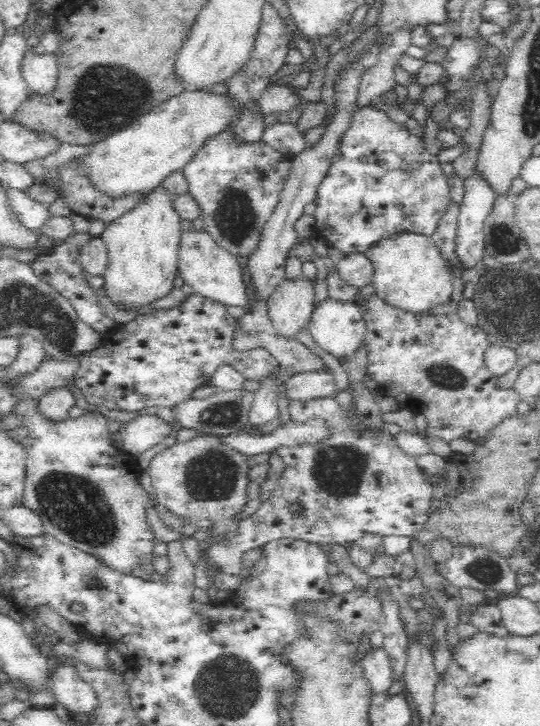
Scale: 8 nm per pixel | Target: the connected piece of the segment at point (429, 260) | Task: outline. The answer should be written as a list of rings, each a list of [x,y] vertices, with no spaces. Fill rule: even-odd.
[[[398,232],[378,240],[372,248],[362,252],[374,267],[374,294],[388,304],[406,312],[422,312],[451,300],[452,275],[446,270],[440,249],[430,236],[418,232]]]

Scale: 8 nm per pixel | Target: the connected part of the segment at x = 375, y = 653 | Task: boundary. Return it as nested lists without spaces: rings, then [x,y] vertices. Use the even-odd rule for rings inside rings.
[[[384,646],[368,651],[361,659],[361,665],[365,668],[365,677],[369,680],[373,692],[384,692],[390,688],[393,682],[393,668]]]

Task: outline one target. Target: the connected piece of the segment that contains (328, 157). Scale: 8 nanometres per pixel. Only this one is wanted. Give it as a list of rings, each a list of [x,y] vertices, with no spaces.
[[[352,66],[345,72],[345,75],[341,76],[341,79],[337,80],[337,84],[333,88],[335,113],[325,133],[313,147],[306,148],[295,156],[291,164],[292,168],[288,182],[286,182],[281,194],[281,199],[262,229],[260,240],[257,242],[254,252],[246,257],[248,274],[252,276],[252,286],[254,286],[254,294],[256,294],[256,302],[252,305],[248,304],[245,310],[237,314],[239,327],[242,329],[242,333],[246,333],[246,335],[255,337],[260,335],[261,332],[273,332],[274,330],[270,315],[268,314],[267,302],[270,295],[276,290],[277,284],[284,280],[284,267],[289,250],[296,243],[300,242],[297,232],[294,230],[294,222],[305,213],[304,209],[307,204],[315,202],[318,185],[322,182],[326,173],[328,173],[330,162],[332,162],[336,150],[338,150],[338,140],[340,140],[343,132],[346,132],[346,128],[350,126],[353,114],[350,108],[356,102],[356,92],[358,92],[358,84],[360,84],[363,71],[360,66]]]

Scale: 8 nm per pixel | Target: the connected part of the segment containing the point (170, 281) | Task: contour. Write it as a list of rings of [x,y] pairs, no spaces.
[[[152,189],[149,198],[141,206],[122,215],[117,222],[109,224],[100,237],[106,243],[108,262],[102,276],[102,291],[114,307],[127,313],[138,315],[154,310],[153,304],[164,299],[174,288],[174,278],[178,277],[178,234],[181,218],[170,206],[171,194],[164,189]]]

